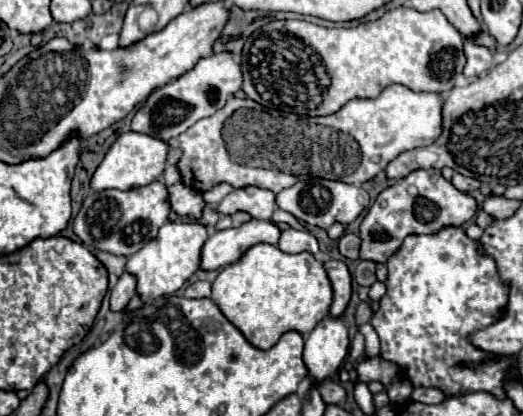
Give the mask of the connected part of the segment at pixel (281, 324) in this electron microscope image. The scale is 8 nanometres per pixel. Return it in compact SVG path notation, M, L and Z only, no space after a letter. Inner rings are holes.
M255 244L249 250L243 252L243 256L221 268L217 278L211 284L211 300L219 306L219 310L225 314L225 318L235 324L243 336L261 350L271 348L281 334L289 330L297 330L301 334L309 334L317 322L321 322L329 314L331 306L331 282L327 278L327 272L319 260L311 252L299 252L299 254L287 254L271 244Z

